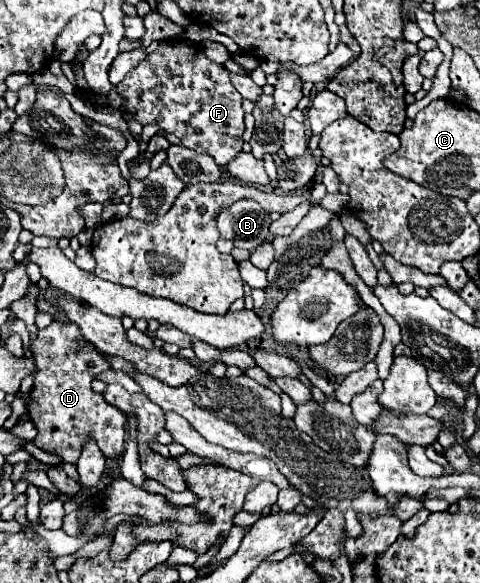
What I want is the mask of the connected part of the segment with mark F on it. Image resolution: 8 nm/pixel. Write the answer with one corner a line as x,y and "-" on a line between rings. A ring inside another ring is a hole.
176,39
162,41
116,89
136,121
160,125
162,131
176,135
184,147
212,155
220,167
228,165
242,151
242,97
232,87
228,71
206,59
200,45
186,45

